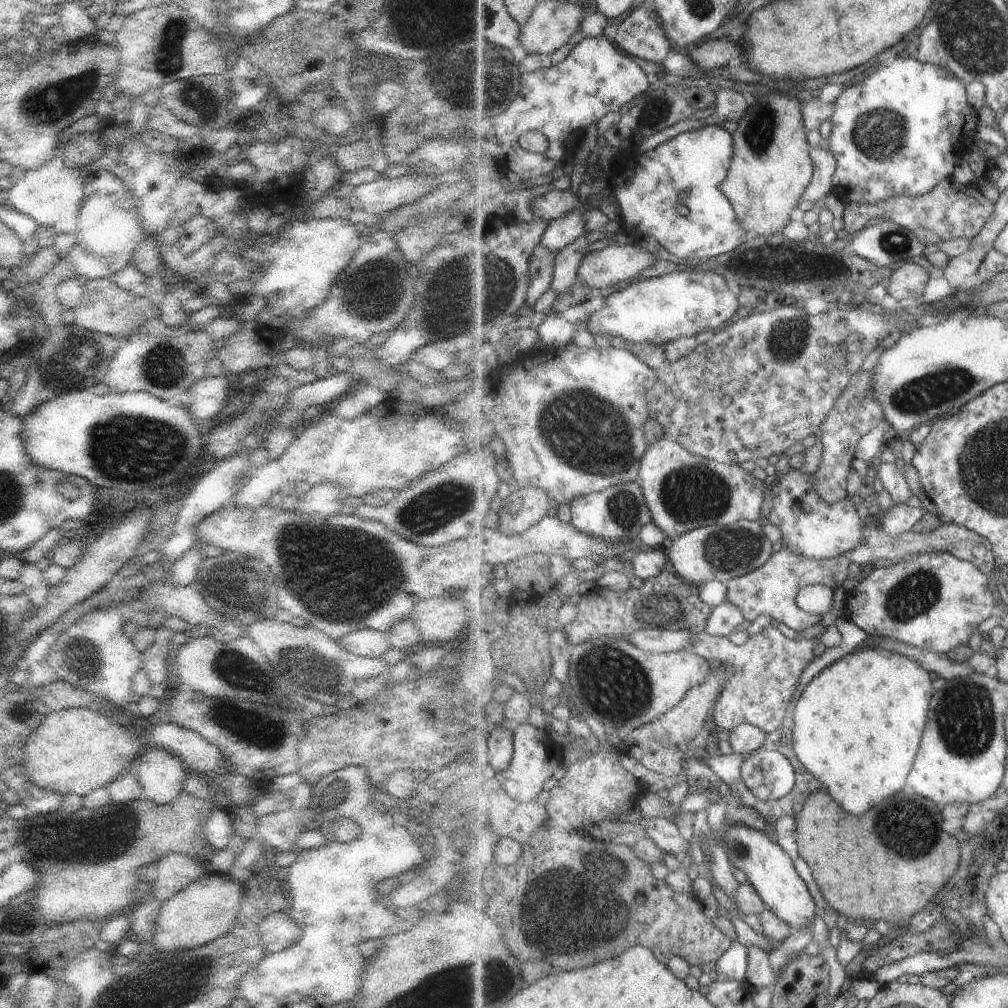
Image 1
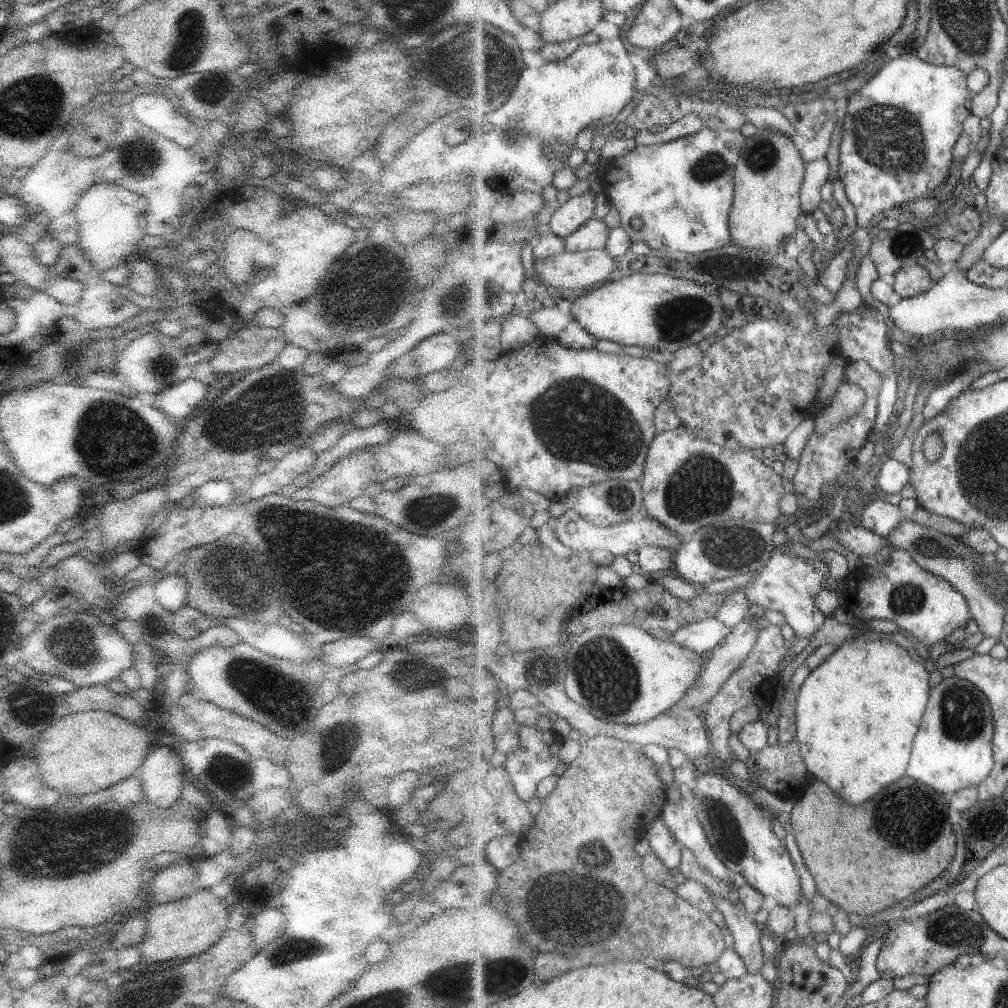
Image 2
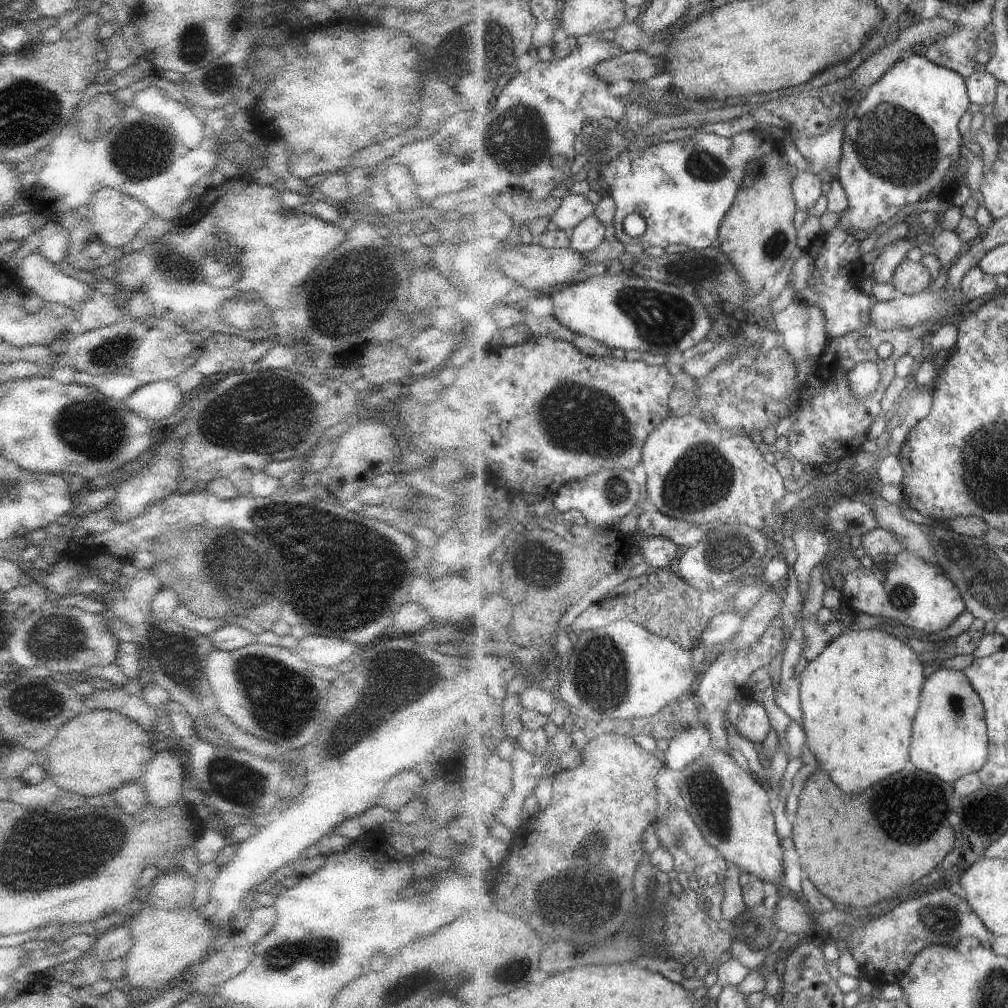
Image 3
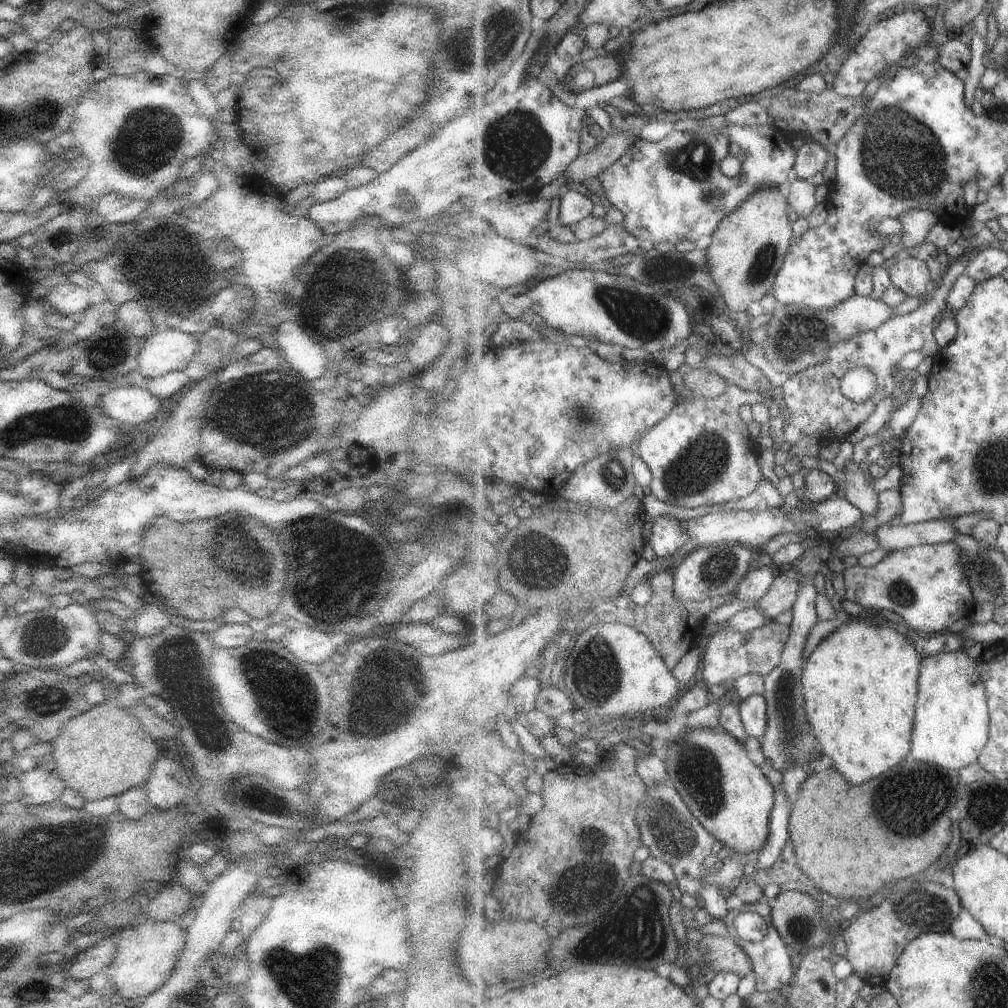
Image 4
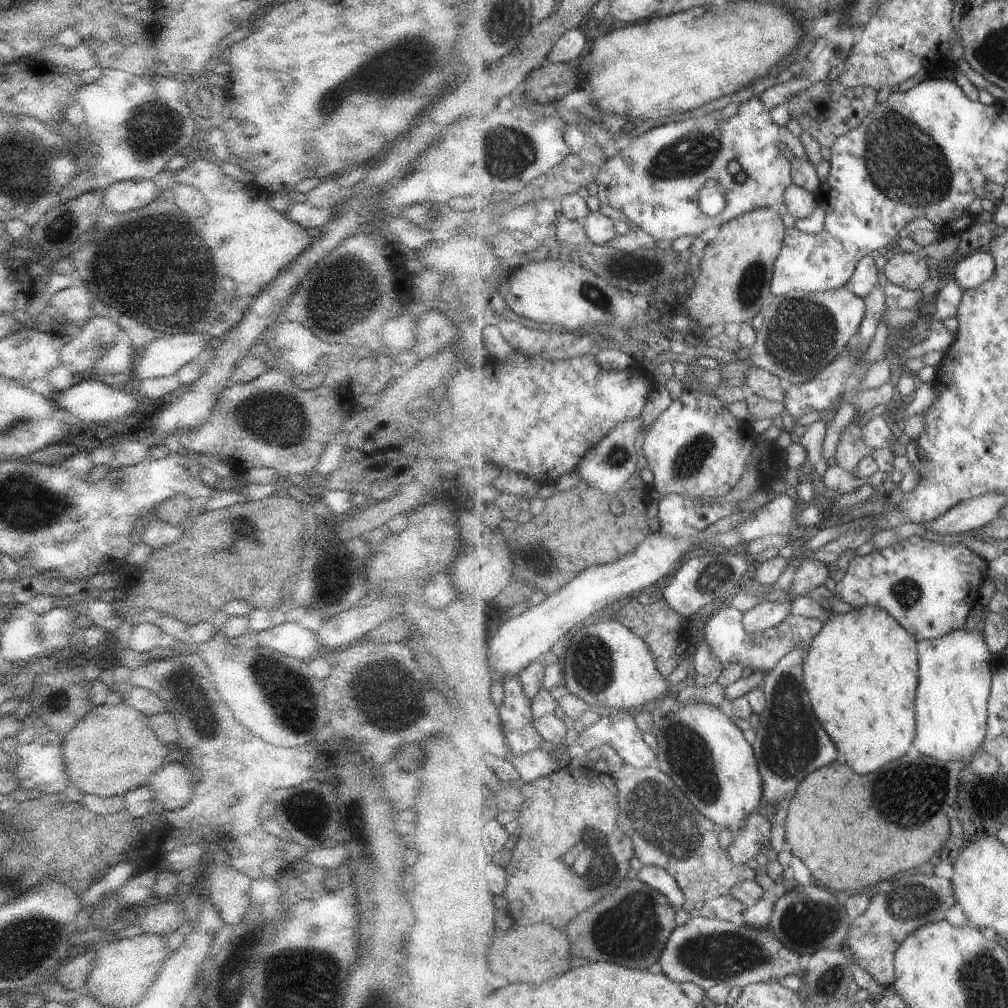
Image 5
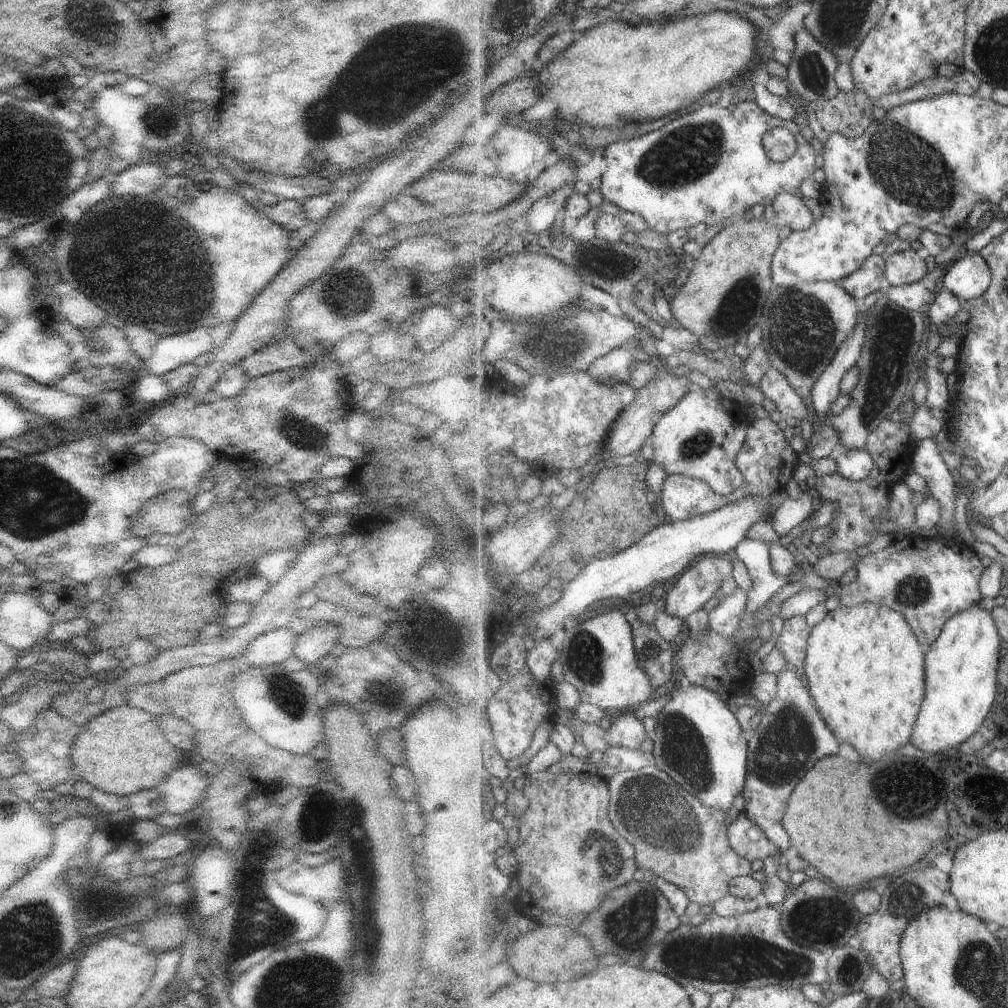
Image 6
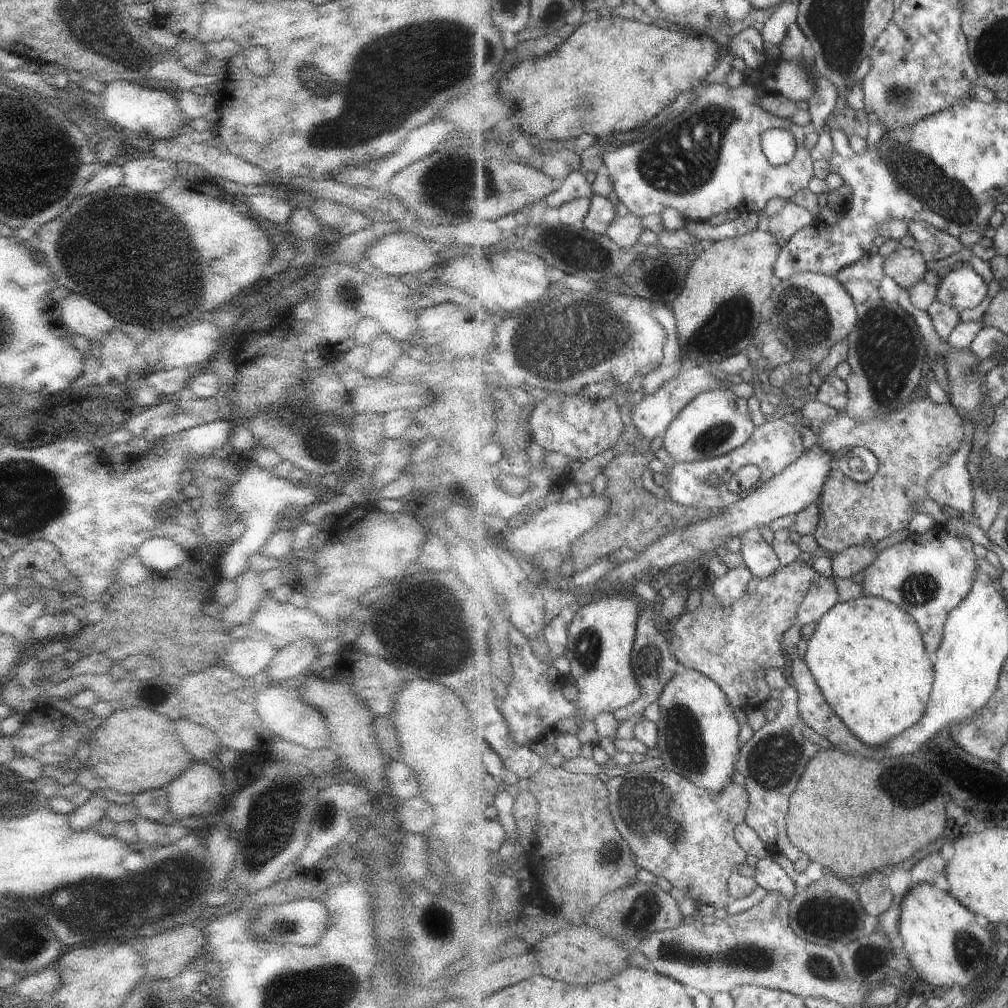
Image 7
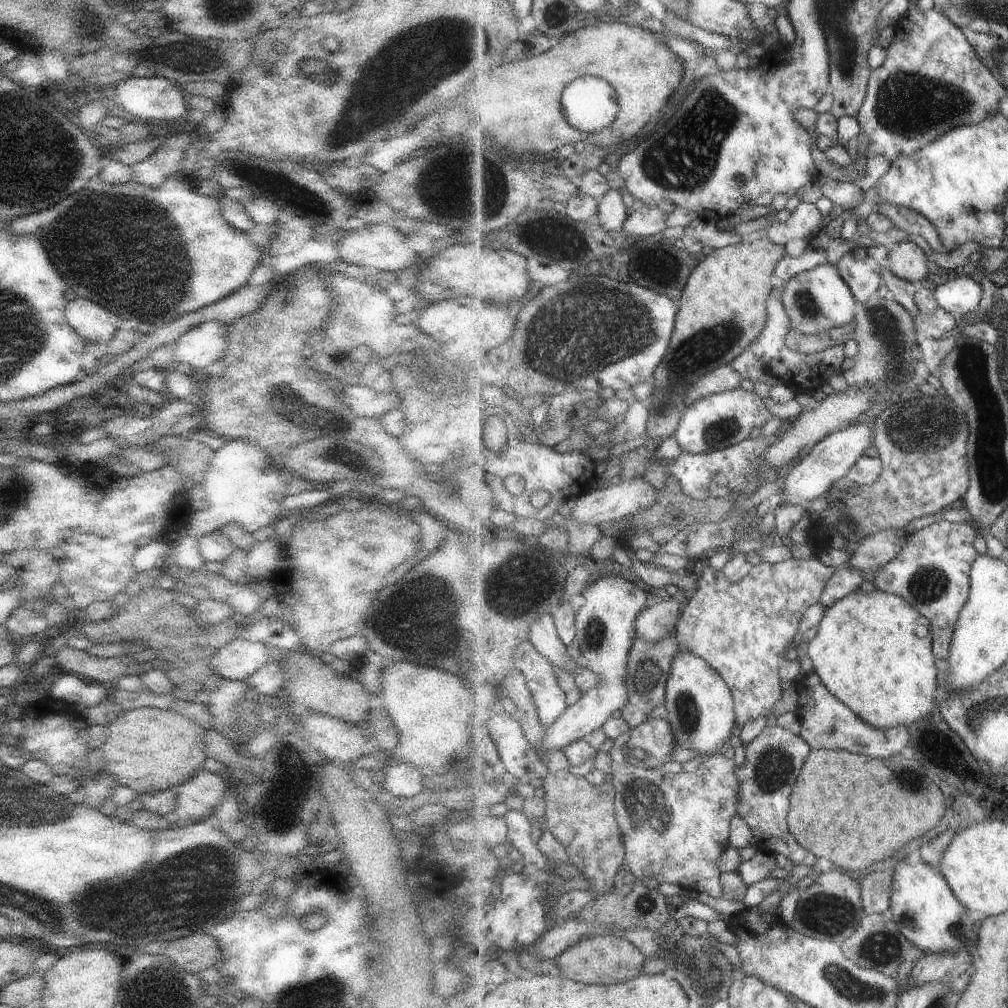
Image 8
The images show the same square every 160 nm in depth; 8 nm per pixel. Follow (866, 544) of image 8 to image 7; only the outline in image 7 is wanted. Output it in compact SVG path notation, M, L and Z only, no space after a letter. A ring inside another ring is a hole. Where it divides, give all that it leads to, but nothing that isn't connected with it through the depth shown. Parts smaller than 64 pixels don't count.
M853 545L840 553L833 554L833 576L848 579L857 572L868 569L883 550L877 550L875 545Z

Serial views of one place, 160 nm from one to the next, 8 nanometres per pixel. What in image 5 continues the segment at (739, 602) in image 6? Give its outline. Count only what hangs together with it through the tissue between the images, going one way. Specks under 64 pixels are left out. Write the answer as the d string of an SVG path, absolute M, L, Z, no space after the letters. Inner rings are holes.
M735 607L720 608L701 626L704 639L710 644L712 653L722 669L727 666L735 668L735 662L739 662L743 667L750 666L753 671L769 672L797 647L808 649L824 625L824 617L812 618L790 614L782 623L764 631L760 637L751 641L747 638L748 632L742 623L743 615Z

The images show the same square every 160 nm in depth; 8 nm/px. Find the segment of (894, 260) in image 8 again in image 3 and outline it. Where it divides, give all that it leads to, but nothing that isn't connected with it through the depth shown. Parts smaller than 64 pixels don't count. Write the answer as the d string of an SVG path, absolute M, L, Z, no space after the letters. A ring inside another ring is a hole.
M905 259L894 272L892 283L905 295L914 295L927 290L927 286L934 280L920 261Z

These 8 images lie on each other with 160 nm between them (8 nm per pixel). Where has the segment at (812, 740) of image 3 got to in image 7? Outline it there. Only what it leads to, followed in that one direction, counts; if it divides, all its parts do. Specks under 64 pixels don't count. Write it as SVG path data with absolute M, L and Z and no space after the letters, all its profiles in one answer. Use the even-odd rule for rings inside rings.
M863 595L852 601L839 601L818 623L816 629L808 640L806 650L806 661L810 666L811 672L814 674L815 680L821 687L823 694L826 696L827 702L836 710L839 718L855 733L855 736L863 743L870 747L877 747L885 740L891 740L891 736L898 736L899 733L911 728L915 723L922 720L926 713L930 702L930 694L934 686L935 667L933 657L926 647L922 630L919 628L918 622L903 607L891 602L883 597L875 595Z

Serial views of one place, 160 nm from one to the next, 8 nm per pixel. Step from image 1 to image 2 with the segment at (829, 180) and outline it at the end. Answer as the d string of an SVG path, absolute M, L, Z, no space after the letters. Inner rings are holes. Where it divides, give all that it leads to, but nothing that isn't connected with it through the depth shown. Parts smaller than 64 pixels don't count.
M825 157L806 164L804 181L800 190L800 199L805 213L811 214L813 210L819 208L823 184L829 178L829 170L831 166Z

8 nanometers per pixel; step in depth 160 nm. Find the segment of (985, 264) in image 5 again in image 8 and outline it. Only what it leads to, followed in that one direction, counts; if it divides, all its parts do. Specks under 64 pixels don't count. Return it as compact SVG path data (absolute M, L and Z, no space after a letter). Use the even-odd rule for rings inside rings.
M953 275L945 284L938 286L934 294L938 306L957 319L977 310L983 288L969 276Z

